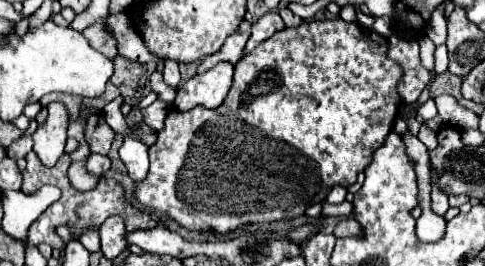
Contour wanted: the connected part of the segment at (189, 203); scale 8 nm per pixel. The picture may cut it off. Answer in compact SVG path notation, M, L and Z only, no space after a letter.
M342 18L334 20L314 20L314 22L304 22L294 28L284 28L258 44L256 50L252 50L248 56L244 56L236 66L234 66L234 80L232 88L222 102L220 108L216 110L206 110L206 108L192 108L188 112L178 112L172 110L166 118L166 126L162 132L158 132L156 144L148 150L150 156L150 170L148 176L138 182L136 198L148 208L160 210L174 218L180 226L188 230L214 230L214 232L230 232L242 224L254 224L254 222L274 222L274 220L286 220L286 218L296 218L302 216L304 210L312 204L318 204L326 200L330 188L334 184L340 186L350 186L356 182L358 174L372 162L372 154L376 148L380 148L386 140L386 136L392 130L392 122L398 116L398 108L402 104L398 96L398 82L402 78L400 66L386 56L386 38L380 34L362 28L356 22L344 22Z

